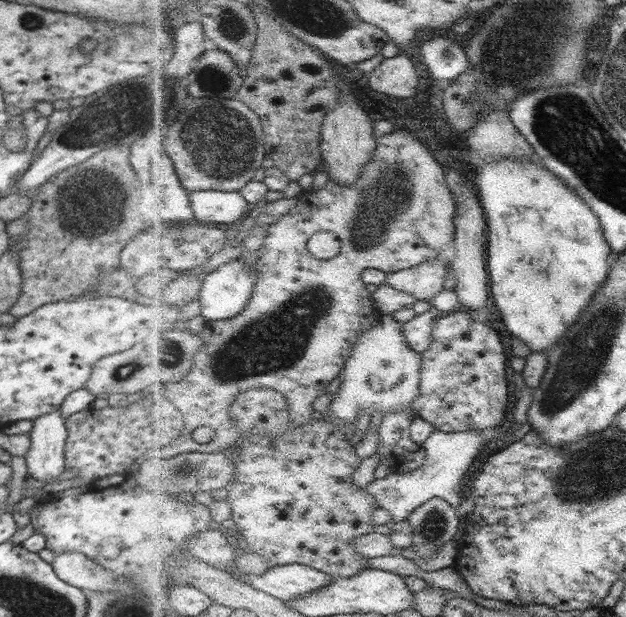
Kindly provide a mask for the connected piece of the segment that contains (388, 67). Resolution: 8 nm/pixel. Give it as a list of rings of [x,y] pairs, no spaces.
[[[398,54],[385,59],[368,78],[372,78],[370,82],[374,90],[398,98],[416,96],[420,86],[416,62],[412,62],[408,54]]]

